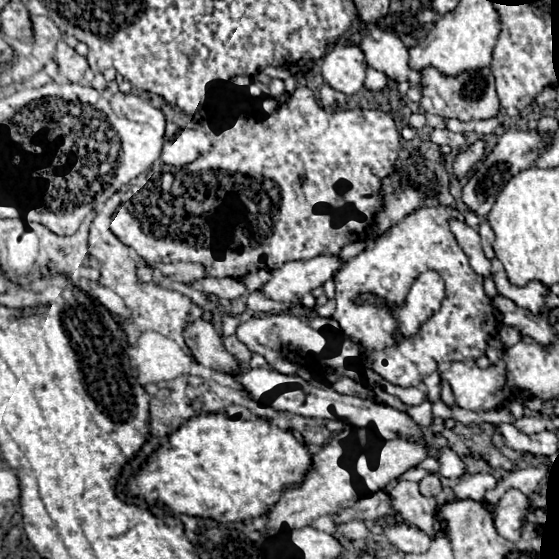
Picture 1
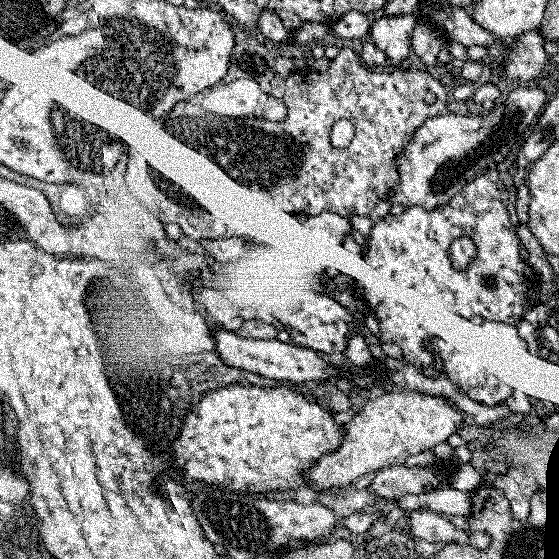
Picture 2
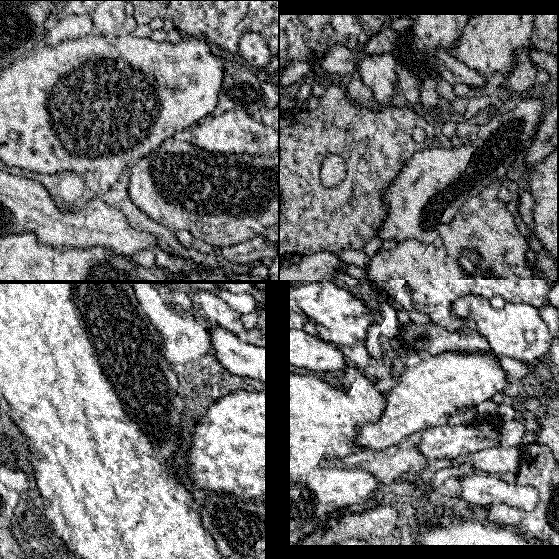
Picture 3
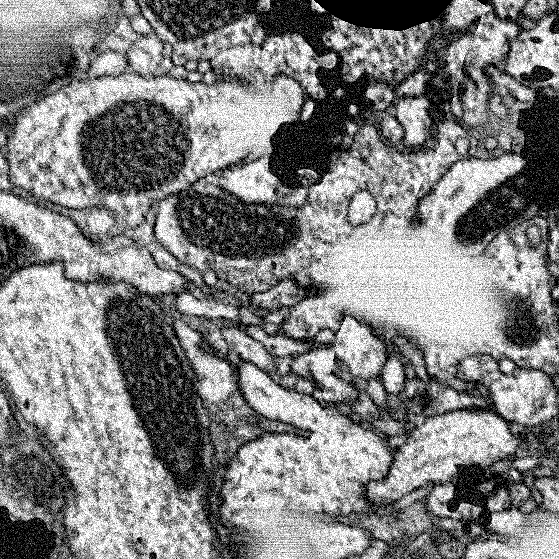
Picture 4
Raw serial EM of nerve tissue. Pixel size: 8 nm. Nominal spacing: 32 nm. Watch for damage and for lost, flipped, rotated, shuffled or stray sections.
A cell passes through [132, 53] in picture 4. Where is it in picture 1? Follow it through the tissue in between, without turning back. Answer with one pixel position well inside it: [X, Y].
[70, 65]

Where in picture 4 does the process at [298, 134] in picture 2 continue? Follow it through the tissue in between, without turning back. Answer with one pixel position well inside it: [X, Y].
[253, 248]

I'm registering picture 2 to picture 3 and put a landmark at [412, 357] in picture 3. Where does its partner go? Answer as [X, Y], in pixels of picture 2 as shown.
[377, 388]

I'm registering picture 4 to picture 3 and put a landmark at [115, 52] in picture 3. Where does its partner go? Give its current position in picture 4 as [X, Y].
[150, 91]

